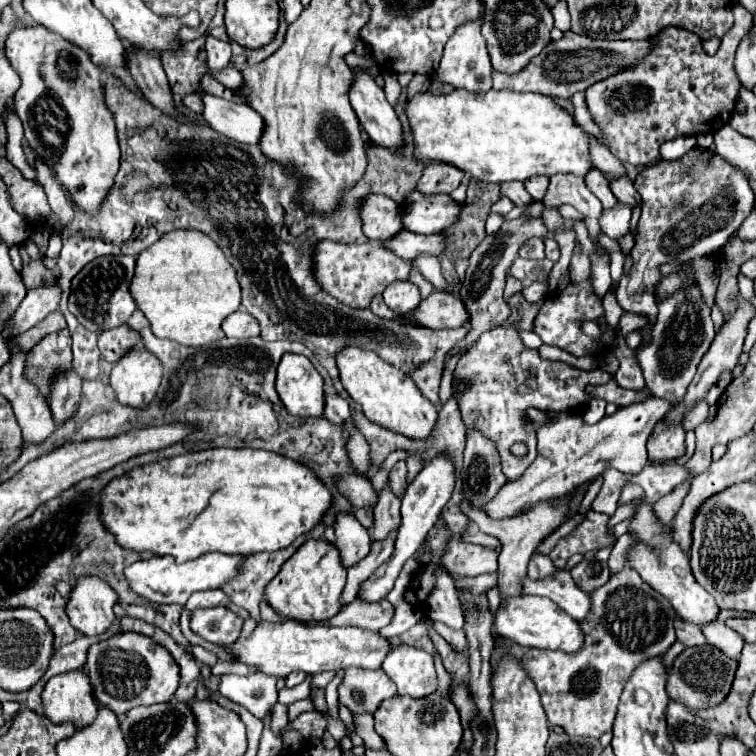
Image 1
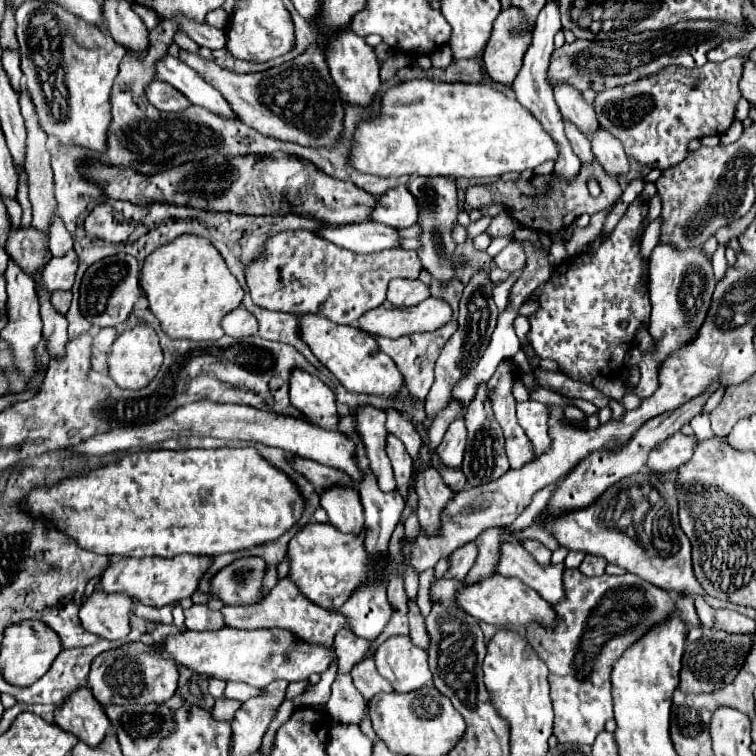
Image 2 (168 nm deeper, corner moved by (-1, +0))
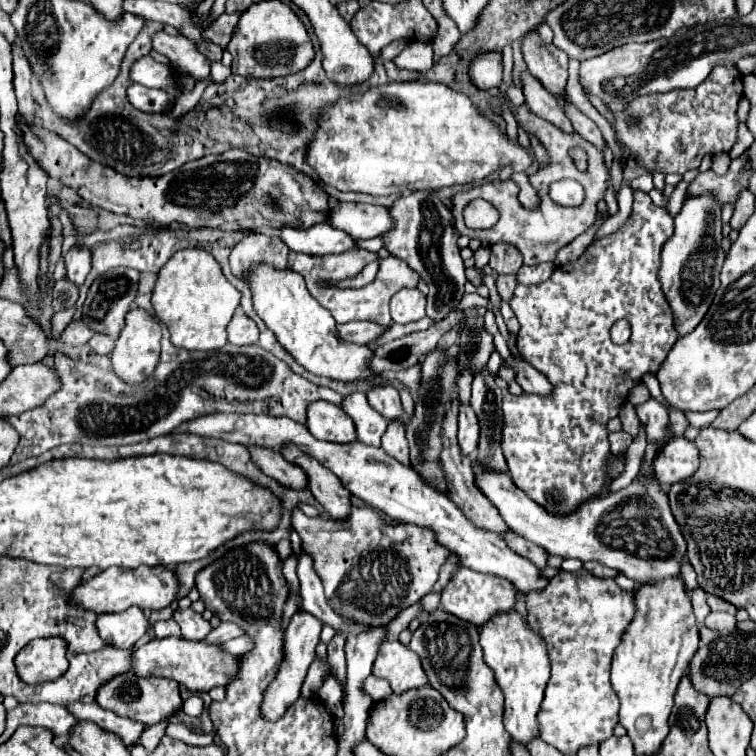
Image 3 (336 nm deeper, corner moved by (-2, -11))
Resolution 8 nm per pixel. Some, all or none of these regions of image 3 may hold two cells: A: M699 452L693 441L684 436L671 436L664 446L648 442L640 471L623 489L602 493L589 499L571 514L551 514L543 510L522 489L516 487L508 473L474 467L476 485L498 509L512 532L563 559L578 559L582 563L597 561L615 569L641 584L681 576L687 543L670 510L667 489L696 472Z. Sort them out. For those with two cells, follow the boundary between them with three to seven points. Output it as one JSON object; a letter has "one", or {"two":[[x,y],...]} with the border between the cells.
{"A":{"two":[[661,446],[656,451],[652,460],[652,475],[666,489]]}}

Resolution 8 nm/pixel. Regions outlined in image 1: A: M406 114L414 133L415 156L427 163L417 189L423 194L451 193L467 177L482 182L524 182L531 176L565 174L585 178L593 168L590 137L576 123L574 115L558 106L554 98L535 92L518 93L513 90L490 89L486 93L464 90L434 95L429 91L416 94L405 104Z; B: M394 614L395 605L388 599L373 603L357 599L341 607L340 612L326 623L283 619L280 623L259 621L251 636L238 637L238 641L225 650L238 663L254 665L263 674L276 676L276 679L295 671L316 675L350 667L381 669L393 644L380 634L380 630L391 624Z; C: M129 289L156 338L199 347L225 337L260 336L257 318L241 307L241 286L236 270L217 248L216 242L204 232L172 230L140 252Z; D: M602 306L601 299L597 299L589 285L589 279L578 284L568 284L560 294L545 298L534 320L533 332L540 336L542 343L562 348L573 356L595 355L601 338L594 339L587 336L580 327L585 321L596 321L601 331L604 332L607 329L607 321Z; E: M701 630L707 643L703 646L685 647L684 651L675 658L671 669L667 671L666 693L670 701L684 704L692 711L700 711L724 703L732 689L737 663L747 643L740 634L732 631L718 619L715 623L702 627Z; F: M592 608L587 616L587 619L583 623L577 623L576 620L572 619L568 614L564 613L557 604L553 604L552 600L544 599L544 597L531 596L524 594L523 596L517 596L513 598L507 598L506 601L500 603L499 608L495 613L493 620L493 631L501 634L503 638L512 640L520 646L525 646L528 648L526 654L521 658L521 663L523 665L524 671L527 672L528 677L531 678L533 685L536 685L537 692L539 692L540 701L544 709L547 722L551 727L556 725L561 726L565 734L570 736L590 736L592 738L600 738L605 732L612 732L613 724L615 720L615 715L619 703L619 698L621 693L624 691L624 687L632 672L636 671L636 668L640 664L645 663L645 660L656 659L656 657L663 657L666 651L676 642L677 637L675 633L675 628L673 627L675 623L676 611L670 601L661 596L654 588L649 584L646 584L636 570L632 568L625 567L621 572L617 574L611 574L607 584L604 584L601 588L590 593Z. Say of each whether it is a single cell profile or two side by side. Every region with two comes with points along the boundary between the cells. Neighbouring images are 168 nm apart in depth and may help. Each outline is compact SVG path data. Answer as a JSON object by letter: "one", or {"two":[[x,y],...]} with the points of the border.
{"A":{"two":[[427,163],[433,159],[444,161],[458,167],[467,176]]},"B":{"two":[[325,623],[332,625],[356,625],[379,631]]},"C":{"two":[[241,308],[231,313],[221,323],[220,327],[225,336]]},"D":"one","E":{"two":[[707,643],[717,647],[736,663]]},"F":{"two":[[580,623],[584,637],[583,645],[574,654],[536,647],[528,649]]}}

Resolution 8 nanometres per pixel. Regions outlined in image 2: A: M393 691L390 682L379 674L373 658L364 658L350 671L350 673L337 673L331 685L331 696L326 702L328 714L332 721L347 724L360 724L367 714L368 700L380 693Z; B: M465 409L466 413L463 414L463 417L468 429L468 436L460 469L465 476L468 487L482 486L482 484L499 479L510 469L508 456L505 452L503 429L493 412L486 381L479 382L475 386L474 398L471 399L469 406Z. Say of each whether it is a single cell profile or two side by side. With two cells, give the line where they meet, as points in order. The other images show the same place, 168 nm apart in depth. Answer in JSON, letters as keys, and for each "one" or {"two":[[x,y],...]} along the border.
{"A":{"two":[[350,673],[354,687],[366,701]]},"B":"one"}

